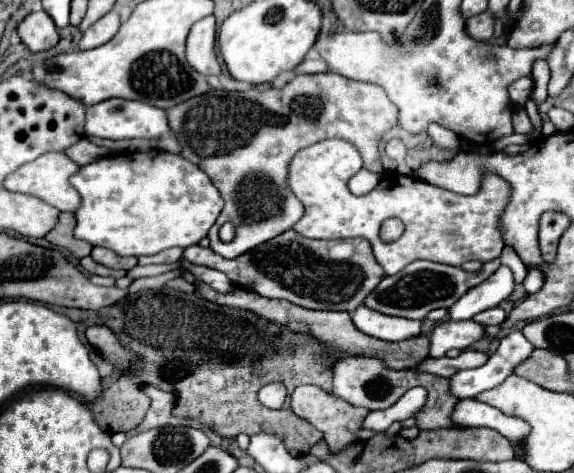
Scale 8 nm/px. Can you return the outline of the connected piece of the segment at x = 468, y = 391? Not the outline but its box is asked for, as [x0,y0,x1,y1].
[449,332,533,400]

